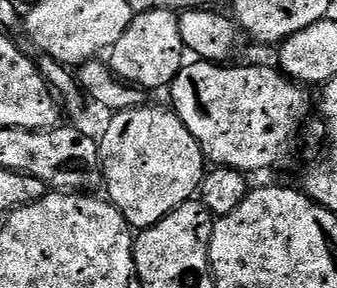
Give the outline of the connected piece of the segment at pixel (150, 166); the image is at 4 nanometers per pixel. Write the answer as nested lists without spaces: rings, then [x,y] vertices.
[[[144,103],[138,109],[125,109],[114,114],[115,117],[107,125],[107,134],[101,137],[102,150],[102,170],[105,174],[105,190],[106,196],[109,198],[112,205],[123,213],[123,218],[127,220],[128,226],[134,227],[136,230],[142,231],[147,229],[150,225],[155,225],[161,219],[165,219],[165,215],[169,215],[177,207],[181,207],[186,201],[192,200],[200,192],[200,186],[203,184],[205,178],[205,168],[203,169],[203,161],[205,162],[205,152],[202,145],[199,144],[197,138],[189,131],[189,127],[185,125],[183,120],[179,118],[178,113],[174,108],[163,105],[150,105]]]

